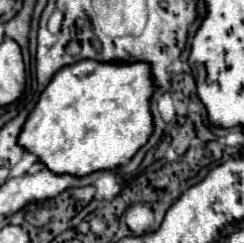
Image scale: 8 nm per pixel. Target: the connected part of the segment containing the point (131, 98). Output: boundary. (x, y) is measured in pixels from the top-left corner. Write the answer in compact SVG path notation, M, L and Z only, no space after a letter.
M75 62L59 70L41 92L17 142L25 152L37 156L53 174L87 176L99 170L113 170L127 164L151 136L153 118L149 98L153 90L149 66L143 62Z

